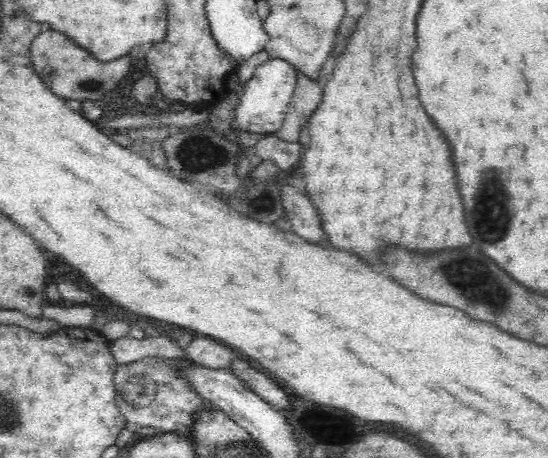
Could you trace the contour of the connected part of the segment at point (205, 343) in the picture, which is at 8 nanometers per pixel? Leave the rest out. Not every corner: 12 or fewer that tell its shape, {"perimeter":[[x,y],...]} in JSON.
{"perimeter":[[196,335],[185,357],[196,365],[230,367],[236,355],[214,338]]}

